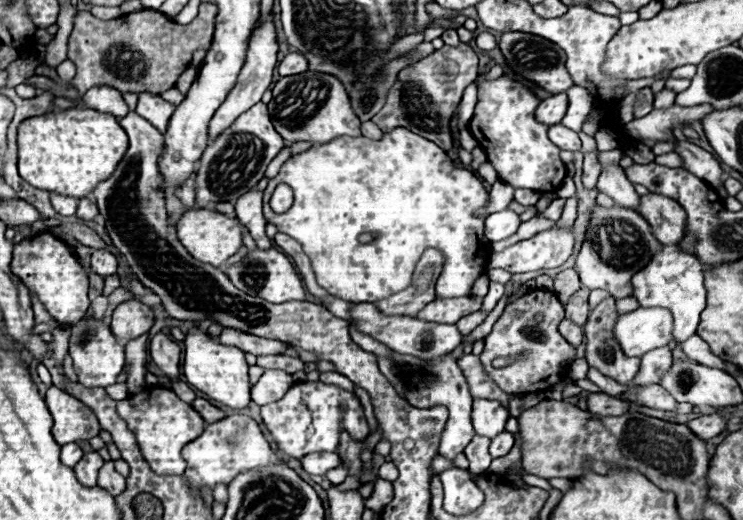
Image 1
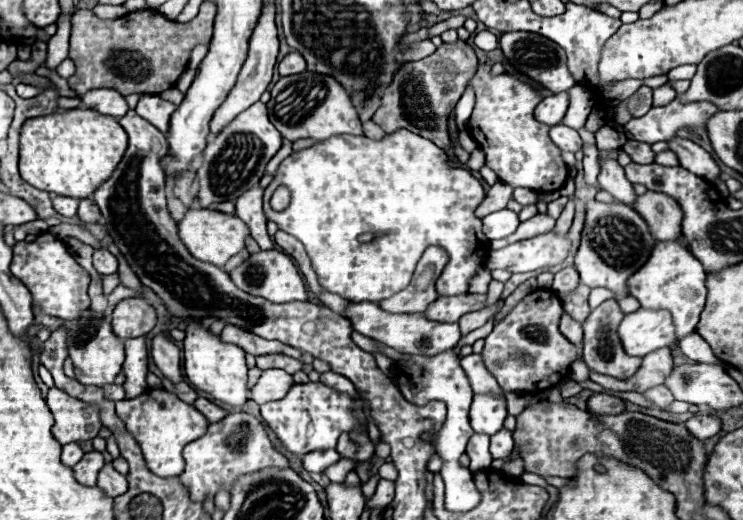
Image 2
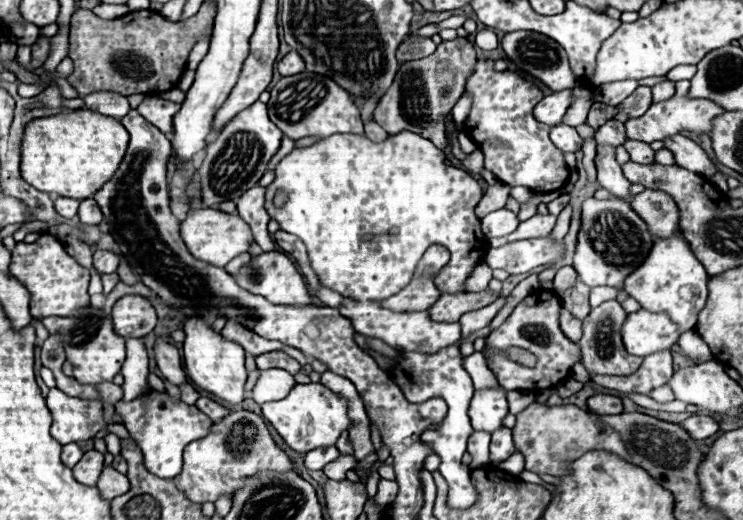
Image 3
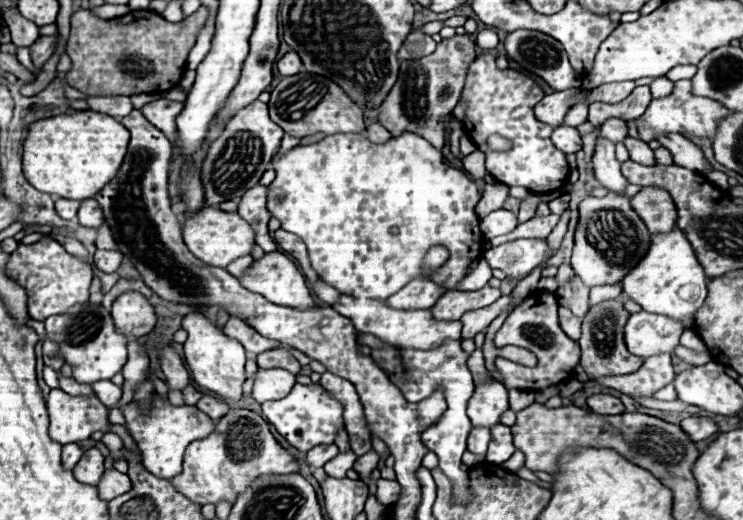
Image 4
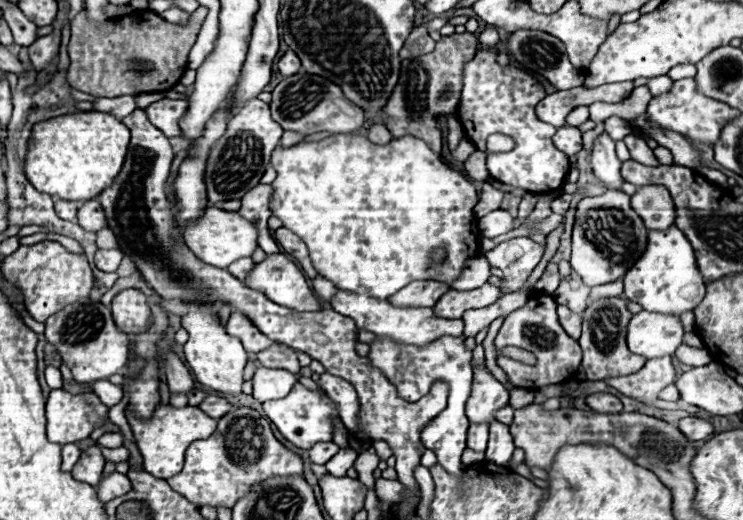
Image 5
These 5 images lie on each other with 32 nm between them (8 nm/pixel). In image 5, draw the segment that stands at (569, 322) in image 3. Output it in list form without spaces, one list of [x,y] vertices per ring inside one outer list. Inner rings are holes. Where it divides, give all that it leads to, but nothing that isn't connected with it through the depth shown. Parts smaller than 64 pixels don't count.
[[[558,306],[558,316],[560,316],[560,324],[568,332],[568,336],[578,340],[580,338],[582,316],[580,314],[572,314],[572,310],[568,310],[568,306]]]

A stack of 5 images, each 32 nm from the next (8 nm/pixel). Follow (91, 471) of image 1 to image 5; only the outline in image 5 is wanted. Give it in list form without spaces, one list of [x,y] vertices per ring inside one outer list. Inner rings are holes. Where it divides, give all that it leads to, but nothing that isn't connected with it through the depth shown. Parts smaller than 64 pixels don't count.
[[[90,446],[90,448],[86,448],[80,454],[80,460],[72,468],[72,476],[78,482],[86,482],[90,486],[98,486],[104,464],[106,464],[106,460],[104,460],[104,456],[100,452],[100,446]]]

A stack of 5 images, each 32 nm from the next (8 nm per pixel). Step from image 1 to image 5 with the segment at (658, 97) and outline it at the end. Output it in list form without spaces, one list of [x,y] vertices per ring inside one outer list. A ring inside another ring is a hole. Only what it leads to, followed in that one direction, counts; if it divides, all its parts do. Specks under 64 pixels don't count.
[[[662,74],[660,78],[650,78],[646,86],[650,88],[652,96],[660,96],[660,94],[664,94],[664,92],[668,92],[668,90],[670,90],[672,80],[668,78],[668,74]]]

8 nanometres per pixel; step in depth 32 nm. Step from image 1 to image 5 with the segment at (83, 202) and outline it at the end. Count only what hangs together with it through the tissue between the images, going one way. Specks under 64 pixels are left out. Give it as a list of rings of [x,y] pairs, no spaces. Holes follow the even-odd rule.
[[[88,200],[78,208],[78,224],[88,232],[98,232],[106,226],[106,216],[98,200]]]

